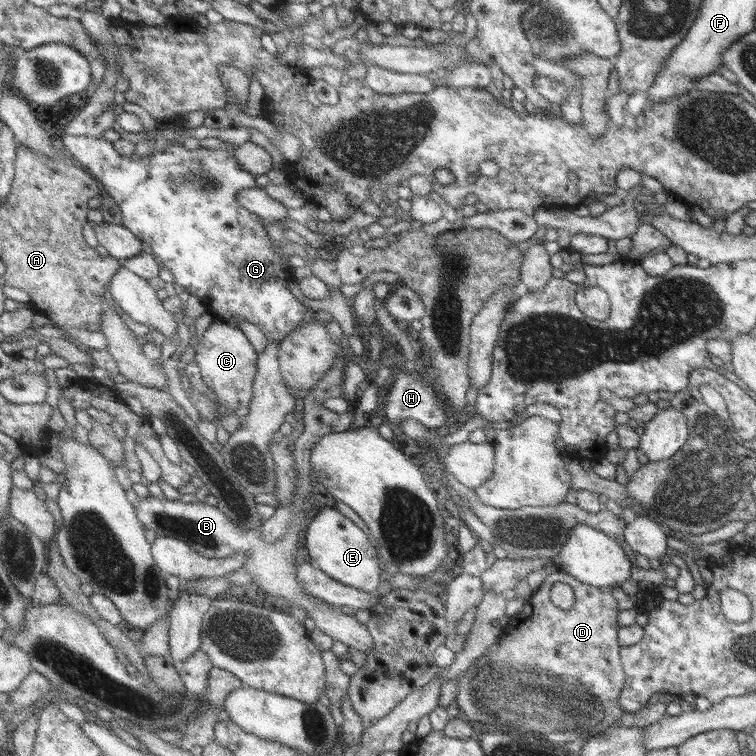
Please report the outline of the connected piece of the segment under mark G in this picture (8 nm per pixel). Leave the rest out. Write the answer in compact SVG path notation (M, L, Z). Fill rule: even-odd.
M66 134L63 138L64 148L73 154L73 158L76 163L81 167L86 168L90 171L104 186L104 188L118 201L118 204L122 207L124 215L124 225L129 227L143 242L146 242L156 255L156 258L167 265L167 268L171 270L175 276L175 285L183 286L190 293L199 296L208 312L216 317L216 320L222 320L224 322L234 323L238 325L238 321L246 319L251 323L257 325L262 332L264 332L267 340L282 339L284 336L288 335L292 330L298 328L297 324L304 318L304 304L300 304L292 292L288 290L288 266L284 266L282 262L286 262L288 259L284 258L283 254L275 252L273 250L274 242L270 238L268 242L268 236L266 236L266 226L264 226L264 221L261 215L254 212L250 212L242 203L238 200L238 195L241 190L253 189L260 187L256 183L256 175L252 174L250 171L246 170L241 162L238 160L236 151L228 150L225 147L220 147L219 149L208 149L199 147L198 149L189 150L184 147L182 142L170 142L167 149L164 151L154 151L152 155L148 157L134 156L124 156L118 152L115 147L115 143L108 142L104 138L90 138L89 136L74 136Z

